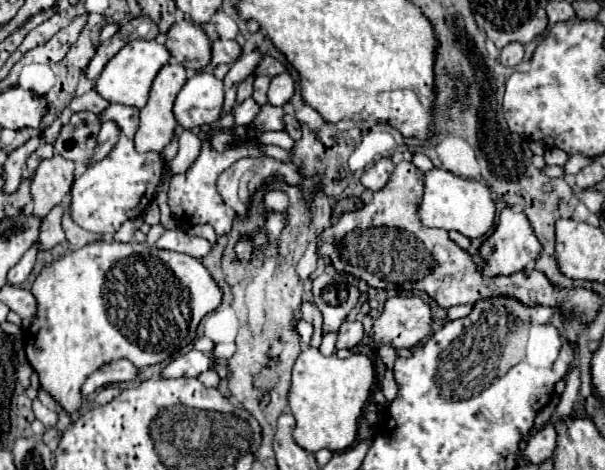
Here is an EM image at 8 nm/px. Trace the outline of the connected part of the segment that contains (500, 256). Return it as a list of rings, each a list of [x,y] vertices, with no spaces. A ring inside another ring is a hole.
[[[506,207],[500,211],[498,225],[492,235],[488,235],[480,245],[480,257],[484,261],[482,275],[514,275],[518,271],[524,271],[542,251],[542,245],[538,243],[528,217],[512,207]]]

